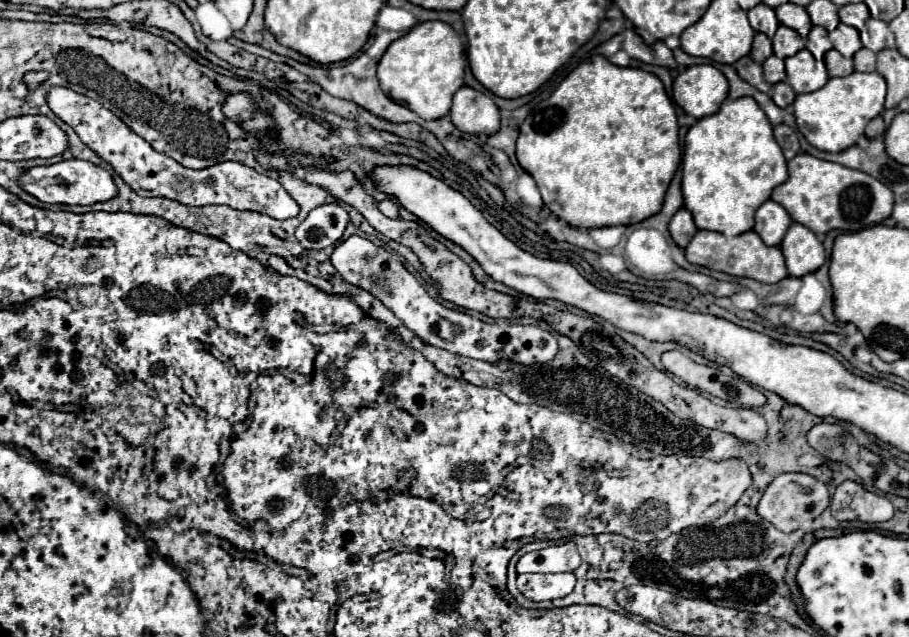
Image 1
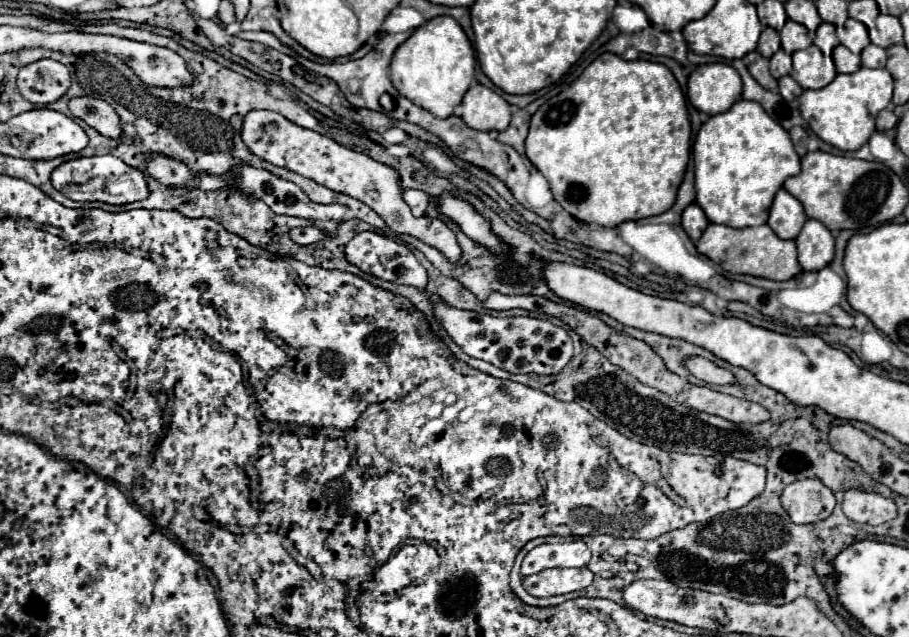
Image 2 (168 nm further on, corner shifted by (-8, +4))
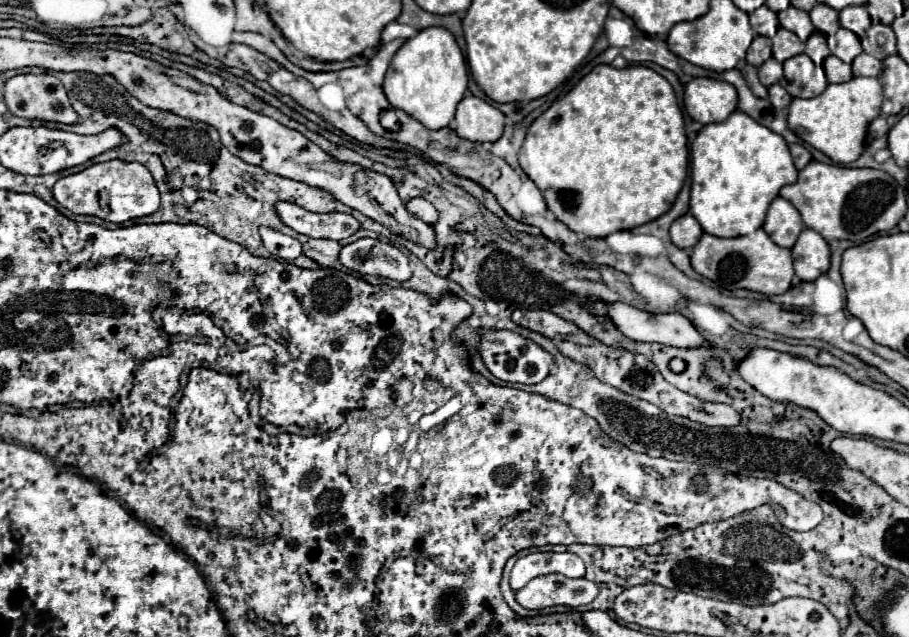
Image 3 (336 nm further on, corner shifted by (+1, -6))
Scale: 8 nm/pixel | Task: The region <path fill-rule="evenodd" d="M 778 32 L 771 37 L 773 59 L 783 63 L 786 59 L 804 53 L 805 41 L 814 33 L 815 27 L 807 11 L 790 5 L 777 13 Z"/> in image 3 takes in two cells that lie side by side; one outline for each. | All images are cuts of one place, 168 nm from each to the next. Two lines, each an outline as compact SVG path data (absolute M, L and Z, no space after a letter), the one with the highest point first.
M792 5L788 9L784 9L784 11L779 11L777 16L779 26L792 31L803 42L808 40L808 37L816 31L810 19L809 12L796 9Z
M779 26L778 32L771 37L771 43L773 59L780 63L805 51L805 42L782 26Z

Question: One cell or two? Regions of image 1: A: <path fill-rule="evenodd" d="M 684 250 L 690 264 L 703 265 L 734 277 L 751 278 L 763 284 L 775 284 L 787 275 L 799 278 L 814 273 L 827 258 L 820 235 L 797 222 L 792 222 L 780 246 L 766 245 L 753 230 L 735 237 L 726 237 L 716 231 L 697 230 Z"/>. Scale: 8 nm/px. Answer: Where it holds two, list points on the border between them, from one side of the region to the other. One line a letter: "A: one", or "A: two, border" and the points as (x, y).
A: two, border (780, 246), (784, 260), (788, 274)

